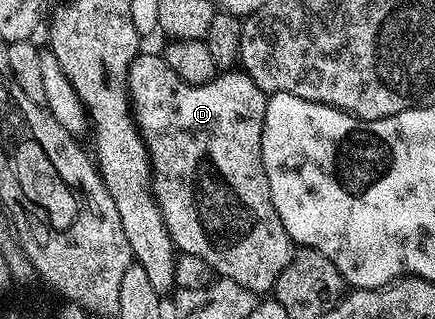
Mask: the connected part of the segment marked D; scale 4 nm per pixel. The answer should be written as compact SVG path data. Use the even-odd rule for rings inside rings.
M140 53L136 55L129 71L128 88L131 90L131 105L135 116L135 124L139 127L139 134L143 136L144 143L147 144L147 155L151 159L155 200L159 202L159 212L163 215L167 231L171 234L171 239L176 248L184 255L201 257L201 261L209 261L209 265L215 271L216 276L231 278L254 293L270 292L275 286L281 269L285 269L285 265L289 265L293 254L293 244L285 225L281 225L281 217L277 217L277 209L273 205L273 197L269 193L269 181L265 177L265 169L263 168L261 137L265 125L265 109L267 108L268 96L248 75L239 69L227 71L224 75L223 72L216 74L215 78L207 83L186 83L181 81L181 77L177 77L177 73L173 73L173 69L169 69L169 65L165 65L163 56L159 53L155 53L155 55Z

